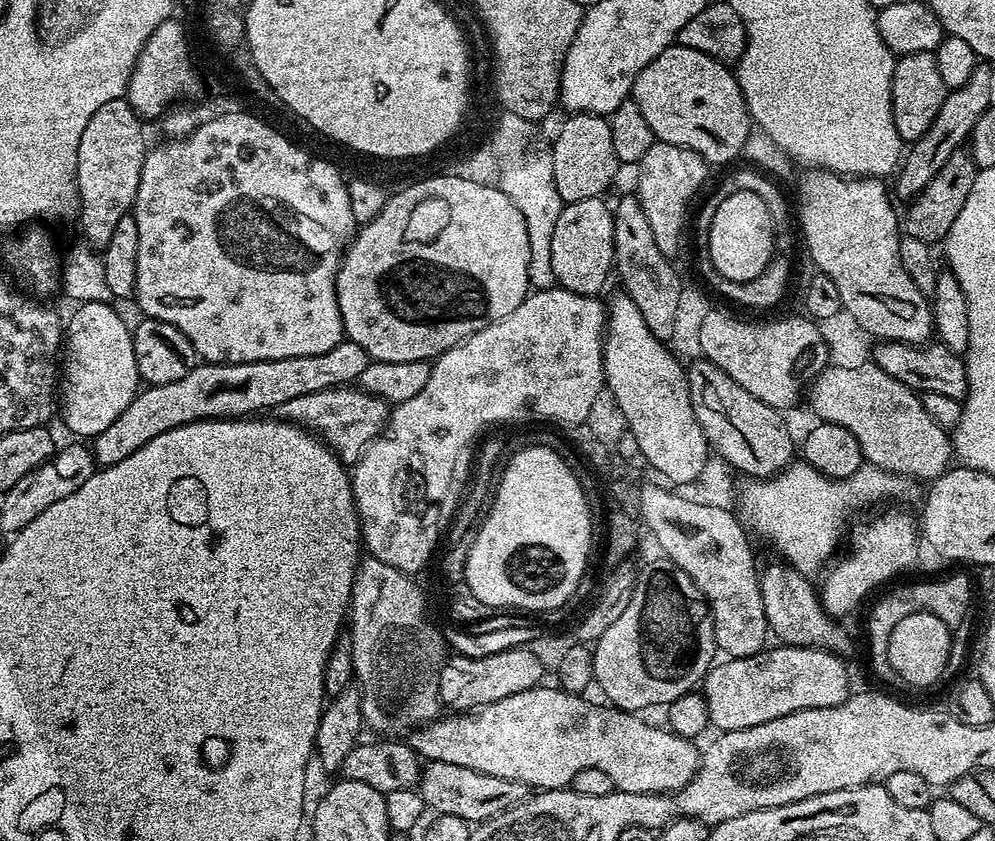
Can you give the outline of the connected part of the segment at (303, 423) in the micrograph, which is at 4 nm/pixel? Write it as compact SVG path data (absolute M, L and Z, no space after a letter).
M359 386L327 388L314 394L302 394L302 398L290 398L274 410L275 419L299 424L301 428L320 437L345 466L355 466L366 446L388 427L389 401Z

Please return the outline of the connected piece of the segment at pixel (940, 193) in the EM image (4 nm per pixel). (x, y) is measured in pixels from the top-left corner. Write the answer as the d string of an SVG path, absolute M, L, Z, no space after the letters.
M958 150L950 154L946 166L926 182L926 186L911 201L908 209L902 212L902 232L904 236L918 238L918 242L936 246L947 240L950 226L954 226L954 218L962 214L962 206L966 206L966 198L974 186L977 174L976 163L972 153L967 150Z

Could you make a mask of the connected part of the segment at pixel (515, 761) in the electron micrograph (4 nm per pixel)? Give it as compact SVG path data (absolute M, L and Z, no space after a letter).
M537 686L530 690L522 690L522 694L510 694L510 698L502 698L498 702L488 704L484 708L475 709L471 714L448 714L450 716L437 718L431 723L424 724L411 733L410 743L415 750L417 756L425 761L437 760L438 762L450 762L453 766L466 766L466 770L478 770L482 774L494 774L494 778L506 778L510 782L518 782L527 786L532 790L551 790L553 788L568 788L572 779L576 777L582 770L598 770L604 771L610 778L610 782L614 782L617 790L629 792L630 794L675 794L680 789L687 786L696 776L696 771L700 769L701 749L693 743L693 741L682 738L678 734L674 734L667 727L659 728L656 724L647 724L640 714L631 712L621 712L619 708L611 706L603 706L599 708L596 704L584 700L583 695L575 692L566 692L559 686L553 688L544 688L545 686Z

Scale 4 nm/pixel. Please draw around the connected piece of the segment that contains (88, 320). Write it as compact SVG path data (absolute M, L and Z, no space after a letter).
M86 302L80 304L77 309L77 312L66 320L66 339L62 344L62 387L58 392L58 404L66 426L74 434L95 434L106 430L106 426L110 426L110 422L114 422L114 418L118 418L118 414L122 414L122 410L130 406L142 381L134 362L134 342L130 324L115 312L115 307L102 302Z

